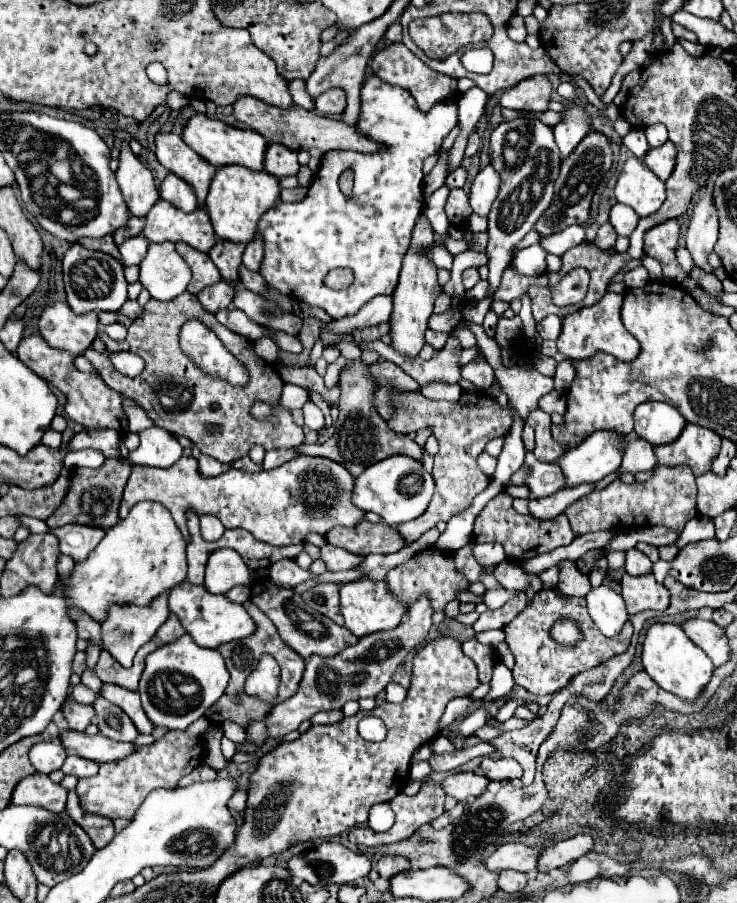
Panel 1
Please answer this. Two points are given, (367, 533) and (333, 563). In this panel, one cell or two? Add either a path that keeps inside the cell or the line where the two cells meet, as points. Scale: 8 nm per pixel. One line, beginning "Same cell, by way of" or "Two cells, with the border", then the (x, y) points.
Two cells, with the border (327, 543), (334, 544), (335, 546), (344, 548), (349, 552), (364, 557)

